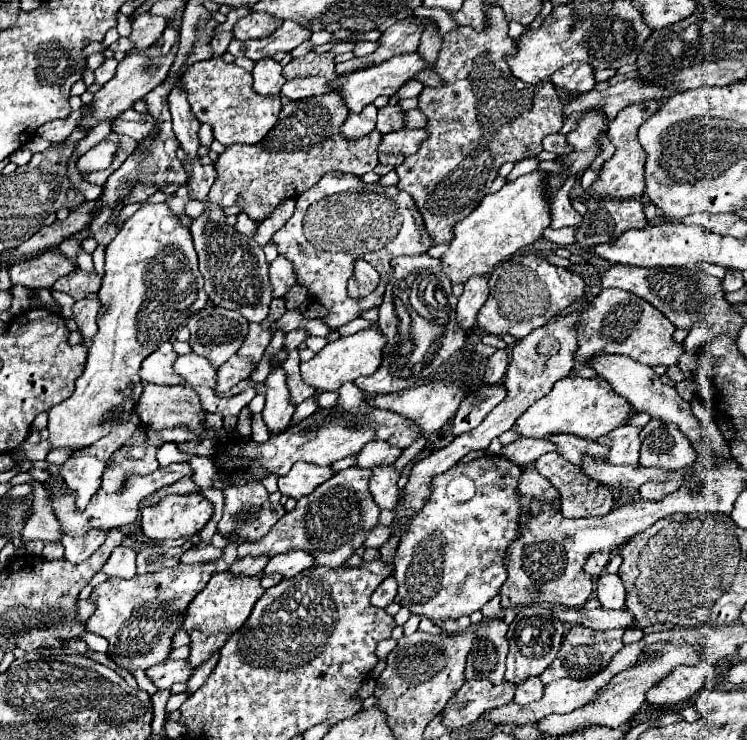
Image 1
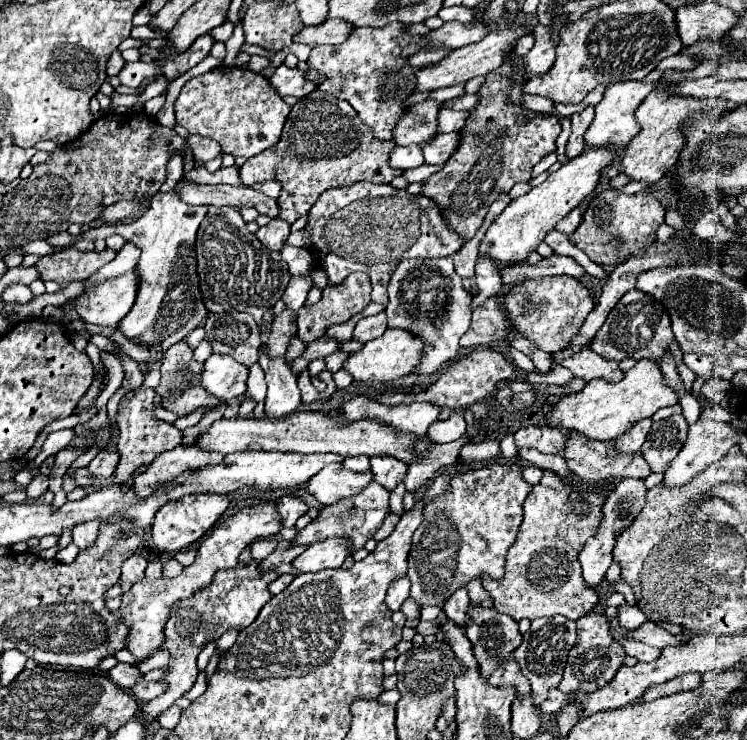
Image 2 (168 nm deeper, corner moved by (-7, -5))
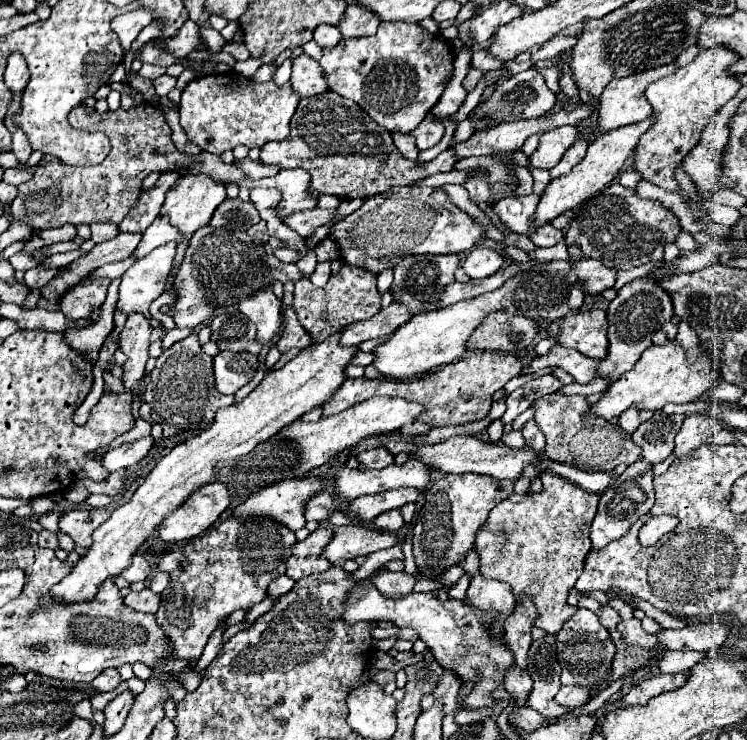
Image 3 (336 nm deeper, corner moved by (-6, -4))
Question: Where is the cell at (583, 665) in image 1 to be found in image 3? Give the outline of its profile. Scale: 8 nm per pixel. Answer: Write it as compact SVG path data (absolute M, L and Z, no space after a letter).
M579 608L567 622L563 622L557 634L557 662L561 666L561 682L595 682L603 680L611 672L615 656L615 644L607 628L599 622L597 614L587 608Z

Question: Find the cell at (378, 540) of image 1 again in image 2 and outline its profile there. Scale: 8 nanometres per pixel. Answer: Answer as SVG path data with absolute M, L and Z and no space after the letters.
M388 513L388 517L384 519L384 523L382 523L382 527L374 533L374 539L376 541L382 541L382 539L386 539L392 531L394 531L394 527L396 527L396 523L398 523L398 515L394 515L394 513Z

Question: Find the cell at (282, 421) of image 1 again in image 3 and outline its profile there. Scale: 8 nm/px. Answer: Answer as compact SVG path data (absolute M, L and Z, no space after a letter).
M257 290L257 294L251 294L249 298L241 300L237 304L239 312L245 314L255 326L257 326L257 340L261 344L267 344L279 330L279 298L273 294L273 290Z

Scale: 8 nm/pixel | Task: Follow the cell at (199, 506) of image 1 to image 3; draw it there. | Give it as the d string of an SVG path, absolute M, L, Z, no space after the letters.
M211 482L199 488L183 506L173 510L159 526L159 536L165 542L181 542L205 532L229 506L227 486Z

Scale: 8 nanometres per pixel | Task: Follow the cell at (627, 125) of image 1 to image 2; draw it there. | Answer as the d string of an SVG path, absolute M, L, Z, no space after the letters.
M652 91L642 105L636 109L636 121L640 125L640 133L630 141L624 151L624 173L632 181L642 181L646 185L658 183L668 169L676 163L678 151L682 149L684 135L680 133L682 123L686 121L690 111L708 111L712 117L720 115L726 109L724 99L686 99L686 97L670 97L662 95L662 91Z

